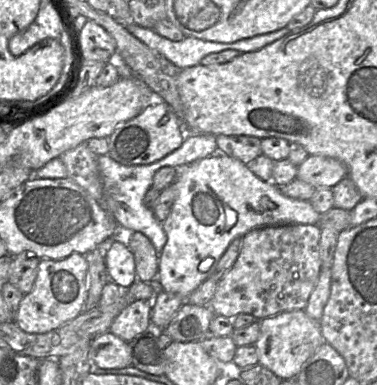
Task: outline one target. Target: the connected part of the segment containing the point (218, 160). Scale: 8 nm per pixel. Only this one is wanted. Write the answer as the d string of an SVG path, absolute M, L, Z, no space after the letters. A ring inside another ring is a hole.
M214 153L208 157L177 167L178 196L172 206L168 218L162 223L167 242L159 255L157 279L162 289L168 293L178 294L185 300L215 271L218 262L230 243L236 238L242 238L251 230L276 225L317 225L320 214L311 203L306 200L297 200L285 196L278 186L260 180L240 160L222 154ZM225 206L237 213L237 222L232 228L226 228Z

